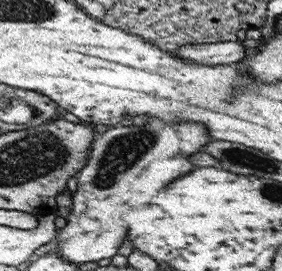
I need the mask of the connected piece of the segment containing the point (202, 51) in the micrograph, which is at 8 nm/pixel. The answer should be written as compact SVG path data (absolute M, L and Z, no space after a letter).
M239 41L217 42L202 46L187 45L178 49L175 55L181 59L191 59L195 63L219 65L239 62L247 56L247 48Z

